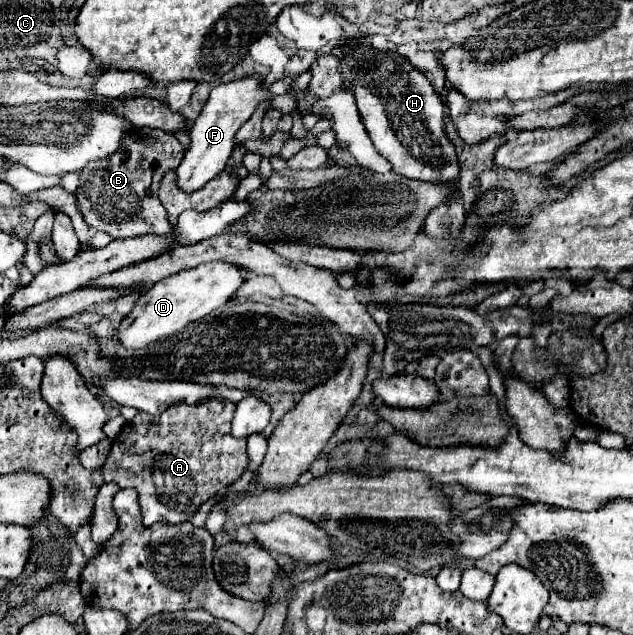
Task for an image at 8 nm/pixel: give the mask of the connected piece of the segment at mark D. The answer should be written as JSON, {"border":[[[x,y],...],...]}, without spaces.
{"border":[[[211,262],[201,264],[191,270],[181,270],[179,274],[157,282],[147,292],[139,296],[131,314],[121,320],[117,330],[117,340],[127,350],[147,348],[159,340],[165,340],[177,332],[181,332],[187,324],[201,320],[203,316],[211,314],[213,310],[221,308],[235,290],[243,284],[243,274],[235,264],[227,262]]]}

